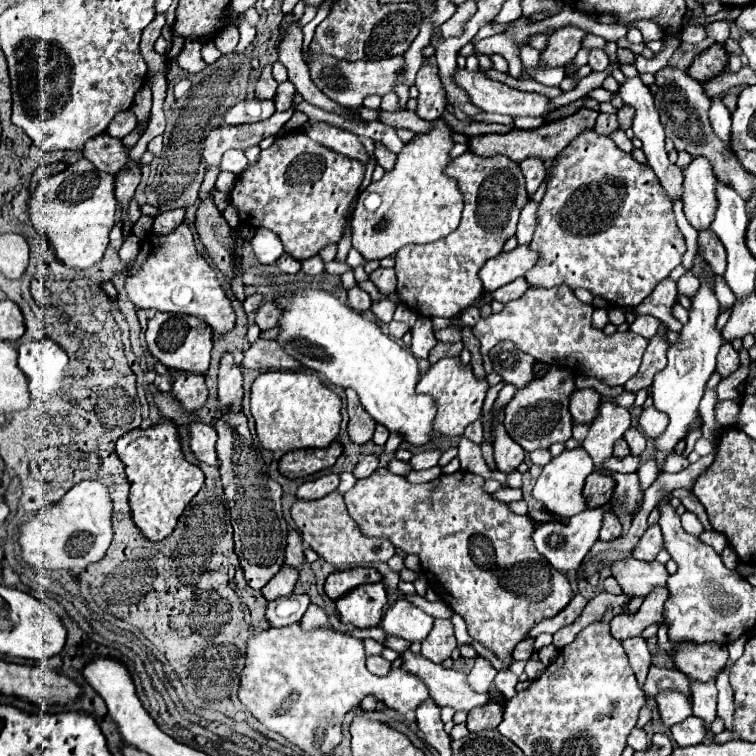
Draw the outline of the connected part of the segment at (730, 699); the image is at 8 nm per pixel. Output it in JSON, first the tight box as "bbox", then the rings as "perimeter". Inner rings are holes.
{"bbox":[716,666,738,740],"perimeter":[[[730,666],[724,672],[720,672],[720,676],[716,678],[716,688],[718,688],[718,718],[724,720],[724,726],[738,740],[738,734],[732,730],[732,720],[734,720],[734,690],[732,690],[732,686],[728,682],[728,670],[730,670]]]}

